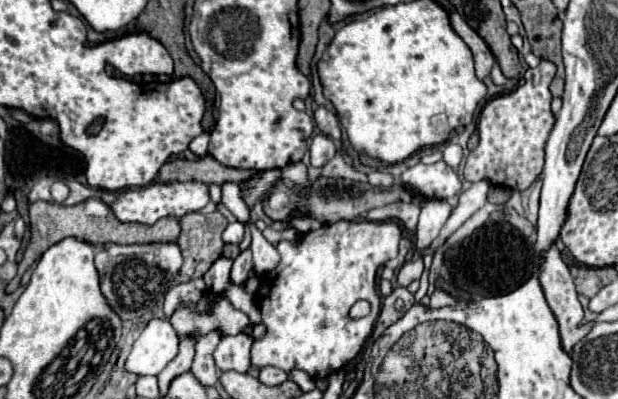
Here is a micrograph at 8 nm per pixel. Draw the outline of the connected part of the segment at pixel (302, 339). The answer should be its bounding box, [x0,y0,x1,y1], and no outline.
[252,220,402,378]

